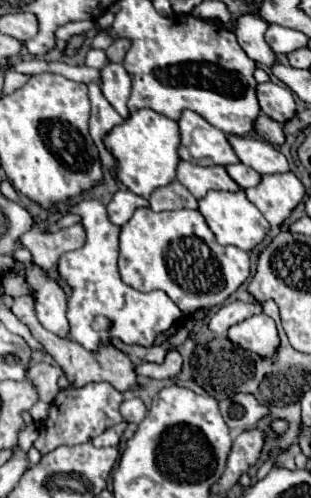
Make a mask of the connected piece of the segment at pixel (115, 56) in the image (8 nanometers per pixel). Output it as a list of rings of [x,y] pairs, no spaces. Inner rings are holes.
[[[115,38],[113,40],[113,44],[105,50],[105,54],[107,54],[107,60],[109,62],[123,62],[123,58],[125,58],[125,52],[127,52],[127,48],[129,48],[129,40],[125,40],[125,38]]]

